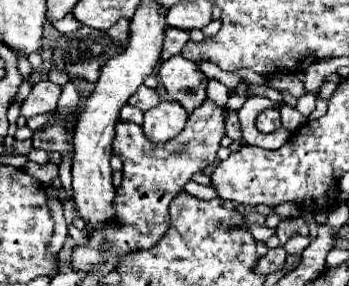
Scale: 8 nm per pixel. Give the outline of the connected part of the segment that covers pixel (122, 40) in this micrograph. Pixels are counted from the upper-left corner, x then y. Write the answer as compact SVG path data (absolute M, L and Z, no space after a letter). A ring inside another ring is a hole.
M119 20L119 24L111 26L107 32L97 30L95 38L87 40L61 36L57 40L59 48L53 52L51 64L69 72L71 76L95 82L103 64L123 50L123 44L127 44L127 36L129 20Z

